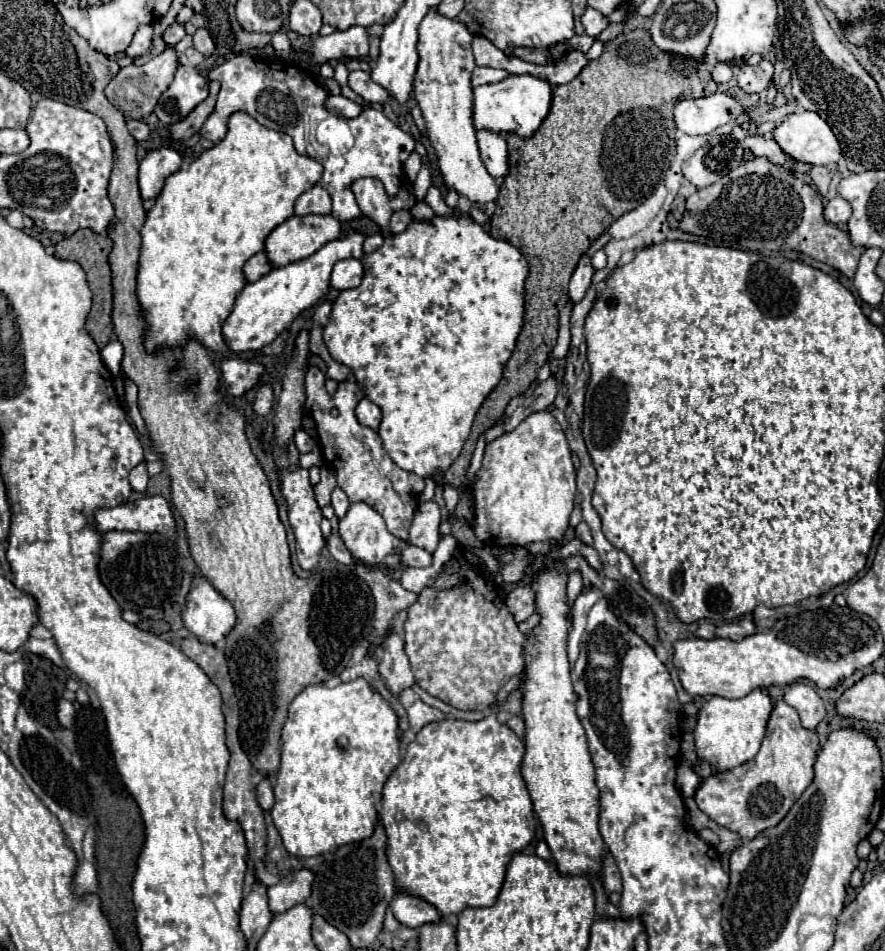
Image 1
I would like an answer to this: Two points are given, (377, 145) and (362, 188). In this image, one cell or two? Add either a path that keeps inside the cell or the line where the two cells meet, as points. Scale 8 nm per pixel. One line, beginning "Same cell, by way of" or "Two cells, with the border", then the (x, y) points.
Two cells, with the border (363, 215), (350, 188), (354, 180), (363, 177), (376, 177), (383, 182), (383, 185), (386, 187), (386, 194), (390, 198), (395, 198), (406, 186)

